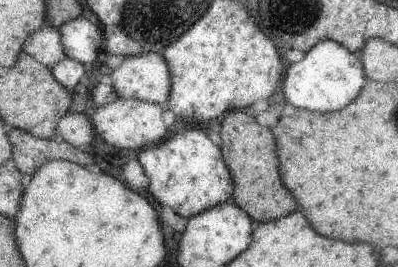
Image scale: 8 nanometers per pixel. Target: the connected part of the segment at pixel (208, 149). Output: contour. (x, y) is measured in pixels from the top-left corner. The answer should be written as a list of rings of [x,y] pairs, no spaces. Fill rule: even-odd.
[[[187,129],[184,134],[172,135],[157,145],[145,147],[137,154],[137,160],[150,179],[147,190],[163,206],[174,208],[186,219],[214,206],[232,200],[234,178],[219,146],[205,131]]]

